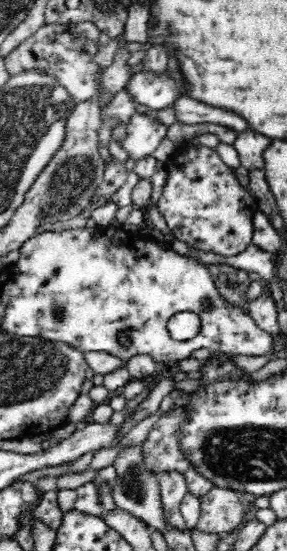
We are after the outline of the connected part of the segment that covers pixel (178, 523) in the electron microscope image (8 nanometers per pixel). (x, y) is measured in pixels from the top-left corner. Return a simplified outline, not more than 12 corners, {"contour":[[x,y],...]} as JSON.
{"contour":[[184,474],[157,476],[160,498],[170,528],[187,527],[180,505],[188,488]]}

